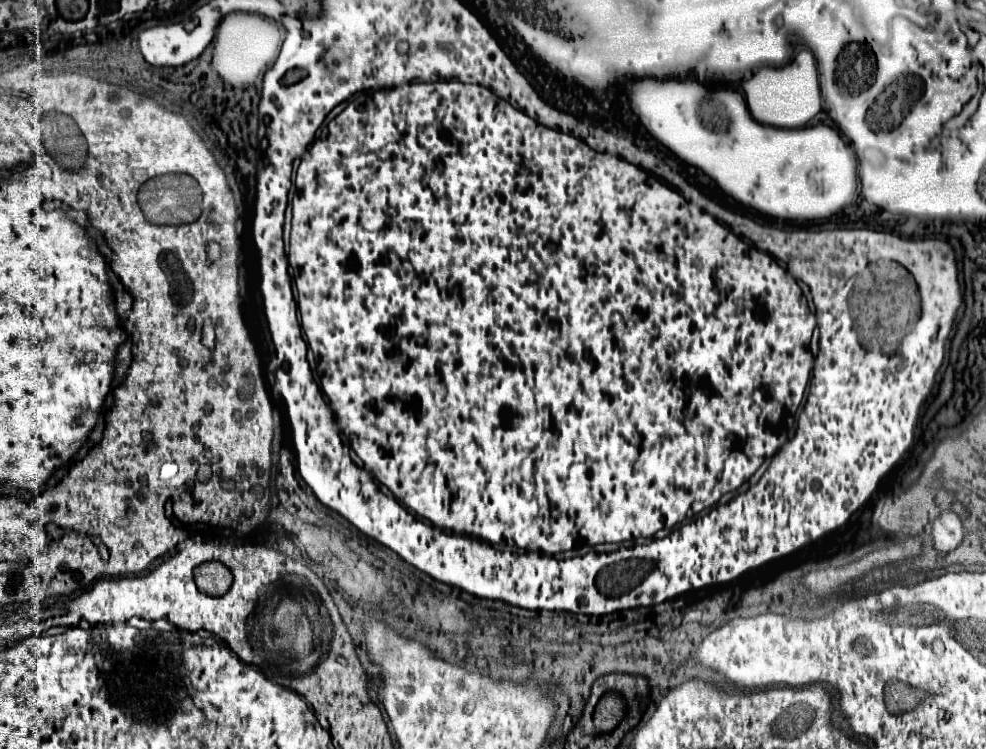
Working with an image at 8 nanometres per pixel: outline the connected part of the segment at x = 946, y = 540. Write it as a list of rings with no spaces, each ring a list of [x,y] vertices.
[[[943,512],[933,524],[933,542],[939,552],[949,552],[957,548],[963,540],[963,526],[955,512]]]

